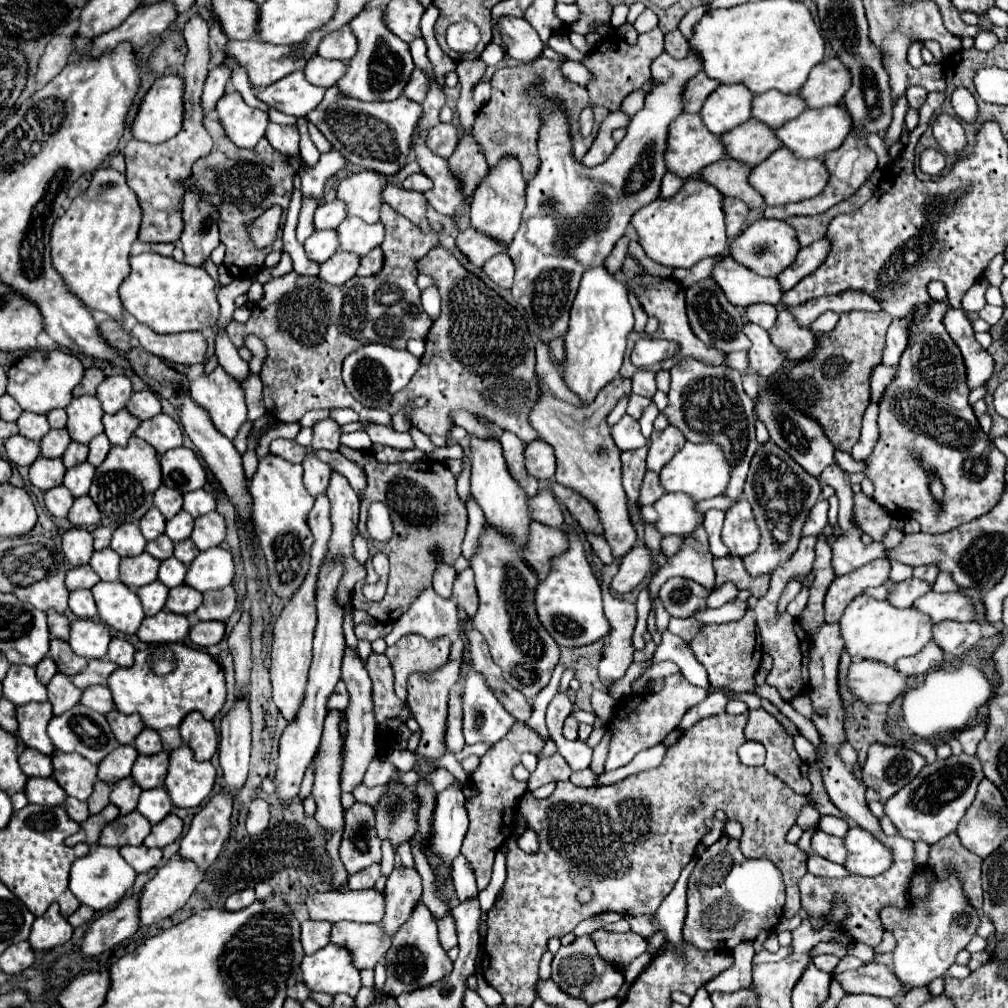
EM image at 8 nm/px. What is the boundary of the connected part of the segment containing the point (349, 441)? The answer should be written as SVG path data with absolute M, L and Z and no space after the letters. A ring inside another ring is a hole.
M363 431L343 434L340 444L355 450L369 450L372 446L369 436Z

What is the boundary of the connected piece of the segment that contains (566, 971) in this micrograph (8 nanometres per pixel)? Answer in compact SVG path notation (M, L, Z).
M589 934L575 938L575 942L571 942L569 946L561 946L551 966L553 966L551 978L559 984L559 988L563 988L563 992L567 992L569 996L579 996L587 1000L589 1004L613 998L619 992L619 986L623 984L623 974L615 968L609 968L609 964L603 958L599 958L595 942L591 940Z

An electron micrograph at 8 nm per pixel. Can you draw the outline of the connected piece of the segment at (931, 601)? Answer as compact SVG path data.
M929 590L927 594L923 594L913 602L913 608L931 616L933 622L943 622L943 620L965 622L975 618L975 606L971 598L963 596L961 592L939 594L935 590Z

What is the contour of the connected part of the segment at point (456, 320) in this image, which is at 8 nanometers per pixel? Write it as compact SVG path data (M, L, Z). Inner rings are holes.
M433 248L427 256L423 256L417 262L419 274L427 274L433 278L441 292L441 314L429 328L425 336L425 354L419 362L419 372L411 378L407 388L399 390L395 394L395 400L389 404L389 412L395 414L403 406L409 404L411 398L425 398L427 404L419 410L411 412L411 422L427 436L439 434L447 436L449 428L453 426L449 420L451 410L467 410L477 416L487 418L489 422L497 424L499 428L517 434L523 442L537 440L535 430L527 422L527 414L537 402L539 396L539 376L535 374L535 342L529 336L527 322L513 306L509 306L497 292L493 292L489 286L485 286L475 274L467 272L453 254L449 254L445 248Z

